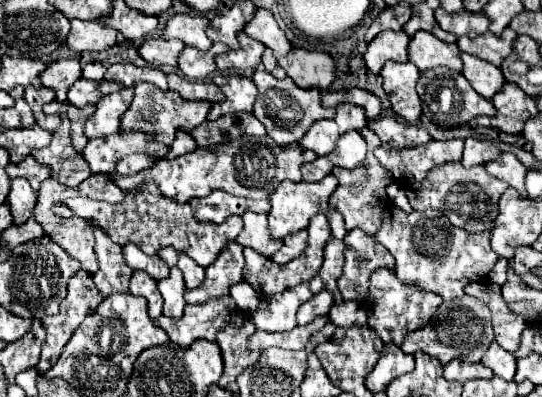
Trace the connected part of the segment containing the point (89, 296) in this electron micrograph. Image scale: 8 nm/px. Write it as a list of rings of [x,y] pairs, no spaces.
[[[80,269],[68,283],[68,295],[60,303],[60,313],[42,319],[42,323],[48,329],[48,335],[42,345],[40,363],[36,365],[40,373],[46,373],[52,367],[52,363],[56,363],[56,359],[62,353],[62,347],[68,343],[80,321],[86,319],[100,301],[102,299],[94,289],[92,277]]]

